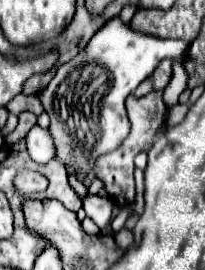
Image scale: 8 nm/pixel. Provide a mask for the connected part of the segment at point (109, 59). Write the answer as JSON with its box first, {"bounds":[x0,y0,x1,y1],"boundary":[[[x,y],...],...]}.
{"bounds":[40,17,188,181],"boundary":[[[118,17],[108,21],[108,25],[104,25],[94,37],[92,41],[86,45],[84,51],[80,51],[72,61],[64,63],[58,67],[54,79],[48,83],[48,87],[44,91],[40,91],[40,101],[44,111],[50,115],[50,135],[56,147],[56,159],[60,161],[60,149],[68,149],[68,153],[72,153],[72,149],[76,149],[76,161],[72,161],[72,165],[76,165],[76,179],[84,181],[90,173],[92,173],[92,159],[98,153],[108,153],[120,147],[120,143],[128,137],[130,133],[130,121],[126,115],[126,107],[124,101],[130,93],[134,93],[134,89],[154,73],[154,69],[158,67],[158,63],[162,59],[178,59],[182,55],[186,55],[188,49],[188,41],[178,41],[178,39],[158,39],[158,37],[148,37],[148,35],[140,35],[136,31],[132,31],[128,25],[124,25]]]}

